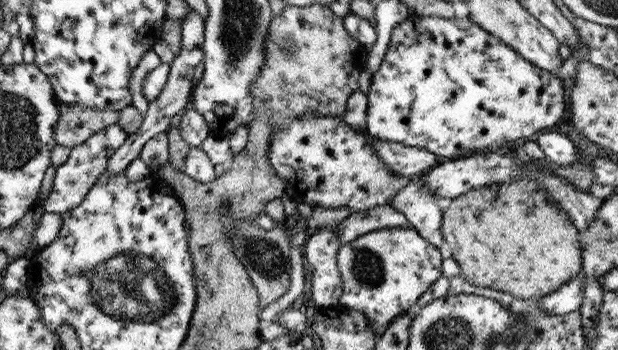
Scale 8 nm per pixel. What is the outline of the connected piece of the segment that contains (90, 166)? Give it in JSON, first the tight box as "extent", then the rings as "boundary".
{"extent":[42,123,128,215],"boundary":[[[116,123],[108,125],[103,129],[99,129],[95,134],[91,135],[86,141],[83,141],[75,148],[71,148],[67,160],[56,167],[55,177],[51,181],[51,189],[49,195],[42,205],[46,213],[57,213],[59,215],[78,207],[83,201],[84,196],[89,189],[97,183],[99,175],[105,171],[105,165],[108,158],[115,152],[128,137],[125,131]]]}

